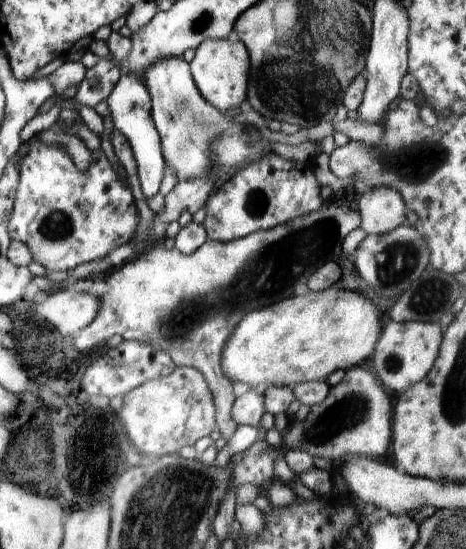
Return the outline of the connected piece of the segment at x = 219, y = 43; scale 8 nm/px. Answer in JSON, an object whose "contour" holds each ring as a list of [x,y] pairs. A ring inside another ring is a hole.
{"contour":[[[231,32],[229,37],[221,40],[204,40],[195,49],[190,72],[202,96],[215,105],[215,108],[228,112],[231,108],[239,107],[245,100],[250,66],[247,47]]]}

